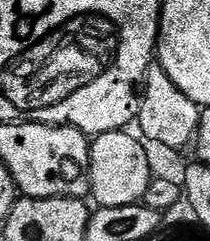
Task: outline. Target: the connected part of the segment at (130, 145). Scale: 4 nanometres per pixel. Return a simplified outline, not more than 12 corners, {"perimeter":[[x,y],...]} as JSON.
{"perimeter":[[128,130],[92,140],[89,189],[97,207],[131,207],[153,175]]}

